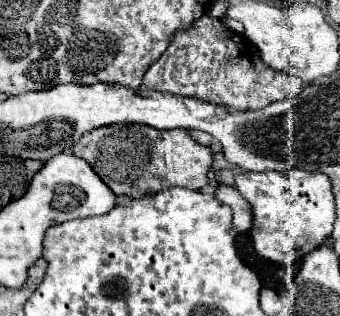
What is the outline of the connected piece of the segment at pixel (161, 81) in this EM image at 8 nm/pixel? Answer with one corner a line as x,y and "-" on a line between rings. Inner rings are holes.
201,16
189,30
177,32
165,54
145,72
143,84
149,90
197,98
235,110
261,110
271,102
297,96
303,88
303,80
269,68
243,34
225,28
221,20
211,16

